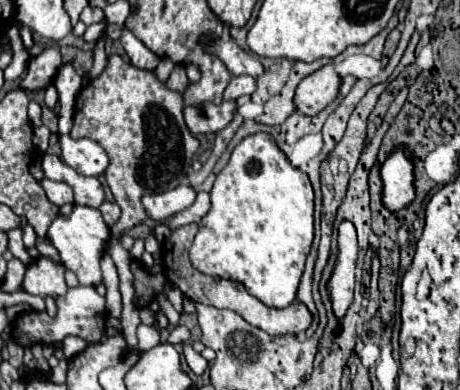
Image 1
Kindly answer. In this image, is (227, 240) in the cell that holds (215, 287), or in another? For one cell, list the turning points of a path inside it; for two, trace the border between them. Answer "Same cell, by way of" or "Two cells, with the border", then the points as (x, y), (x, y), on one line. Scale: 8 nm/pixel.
Two cells, with the border (198, 223), (198, 232), (189, 250), (191, 264), (199, 272), (203, 272), (207, 276), (239, 282), (251, 296), (254, 296)

